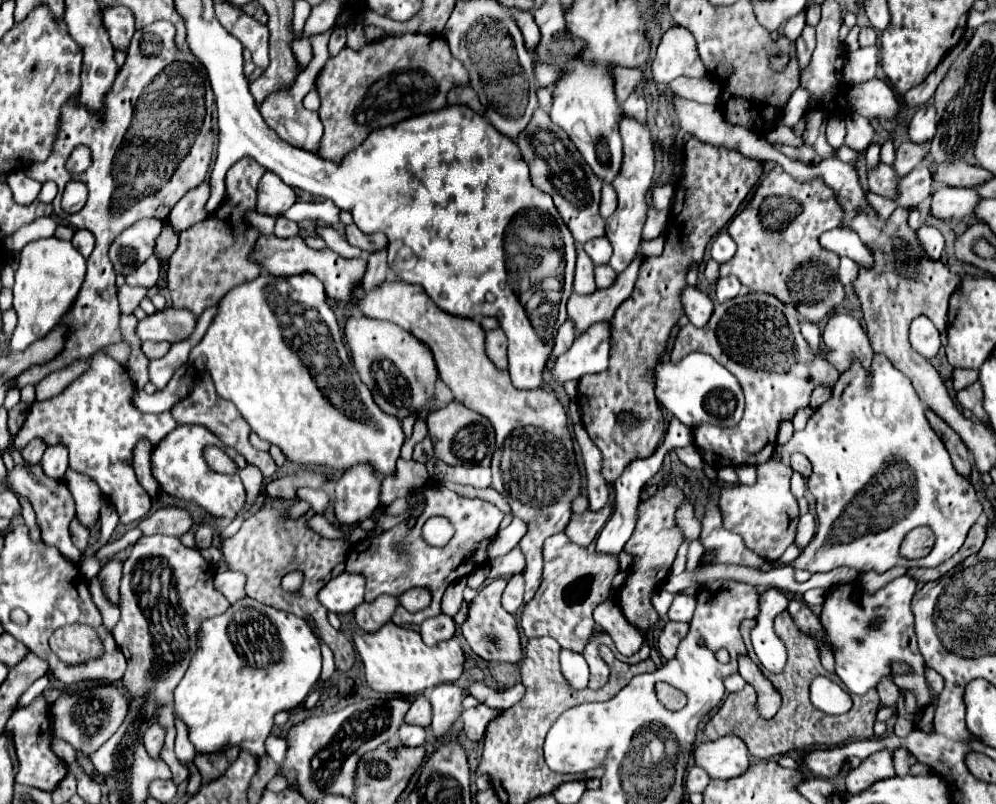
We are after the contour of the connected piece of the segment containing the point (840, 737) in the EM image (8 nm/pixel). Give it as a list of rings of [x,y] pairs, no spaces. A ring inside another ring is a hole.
[[[783,611],[777,617],[777,629],[781,629],[781,639],[785,641],[787,649],[787,665],[779,675],[769,675],[777,691],[781,693],[782,705],[777,713],[777,717],[765,721],[759,717],[757,707],[755,707],[755,691],[751,685],[745,685],[743,691],[729,693],[721,709],[707,721],[703,733],[707,739],[719,739],[729,733],[741,737],[747,745],[750,755],[756,759],[769,760],[771,757],[781,757],[787,753],[797,753],[803,749],[811,749],[813,745],[817,747],[841,747],[843,743],[855,741],[855,739],[873,739],[873,723],[875,715],[881,707],[877,691],[869,691],[867,695],[855,697],[855,705],[849,713],[845,715],[823,715],[821,711],[813,709],[809,701],[809,685],[817,675],[829,675],[819,661],[819,647],[817,641],[805,633],[801,633],[793,619],[789,617],[787,611]]]

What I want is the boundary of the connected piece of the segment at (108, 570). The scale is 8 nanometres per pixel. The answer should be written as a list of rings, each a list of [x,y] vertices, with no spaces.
[[[113,557],[109,559],[103,569],[99,571],[99,581],[107,593],[107,597],[113,601],[113,603],[119,603],[119,581],[121,581],[121,565],[123,561]]]

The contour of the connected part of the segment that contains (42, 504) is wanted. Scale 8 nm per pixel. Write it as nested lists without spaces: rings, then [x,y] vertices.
[[[31,465],[31,473],[25,469],[25,467],[15,467],[13,471],[9,471],[9,479],[7,483],[21,495],[25,495],[35,513],[37,513],[37,523],[41,527],[41,537],[45,539],[45,543],[49,545],[55,545],[59,547],[59,551],[71,559],[71,561],[79,561],[79,553],[77,553],[77,547],[73,545],[71,537],[69,537],[69,523],[71,519],[75,517],[75,503],[73,503],[73,497],[71,493],[67,491],[65,483],[61,481],[55,481],[55,479],[49,479],[43,475],[41,471],[41,465]]]

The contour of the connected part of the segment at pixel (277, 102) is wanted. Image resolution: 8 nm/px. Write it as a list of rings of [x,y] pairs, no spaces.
[[[329,29],[329,33],[321,33],[317,37],[313,37],[311,45],[313,45],[313,53],[315,53],[315,59],[301,71],[301,75],[297,77],[295,85],[291,89],[281,89],[279,93],[273,93],[271,97],[267,97],[263,101],[263,105],[259,107],[265,123],[275,129],[275,133],[285,139],[289,145],[295,145],[295,147],[301,147],[305,151],[311,151],[317,155],[317,149],[319,149],[319,141],[323,137],[323,125],[321,125],[321,119],[319,119],[319,113],[313,113],[313,111],[307,111],[303,107],[303,97],[315,87],[315,79],[317,79],[317,73],[321,71],[321,67],[327,63],[329,59],[329,51],[327,51],[327,43],[329,43],[329,35],[333,33],[333,29]]]

